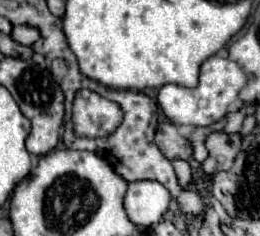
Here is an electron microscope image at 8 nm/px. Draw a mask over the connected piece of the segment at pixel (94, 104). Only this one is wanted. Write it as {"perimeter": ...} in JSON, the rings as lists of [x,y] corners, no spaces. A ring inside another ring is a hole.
{"perimeter":[[[77,90],[73,100],[73,132],[75,136],[83,138],[99,138],[109,136],[121,124],[123,112],[119,104],[91,92],[91,90]]]}

